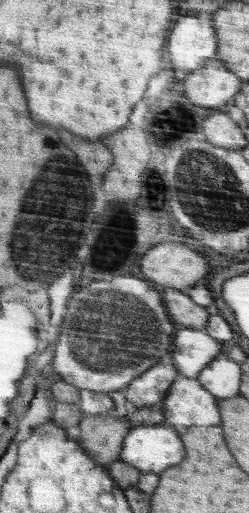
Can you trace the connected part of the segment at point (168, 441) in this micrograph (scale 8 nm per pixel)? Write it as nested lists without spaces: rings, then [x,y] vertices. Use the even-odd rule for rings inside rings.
[[[163,423],[129,430],[120,451],[120,460],[144,473],[161,473],[163,469],[177,465],[185,457],[180,432]]]

